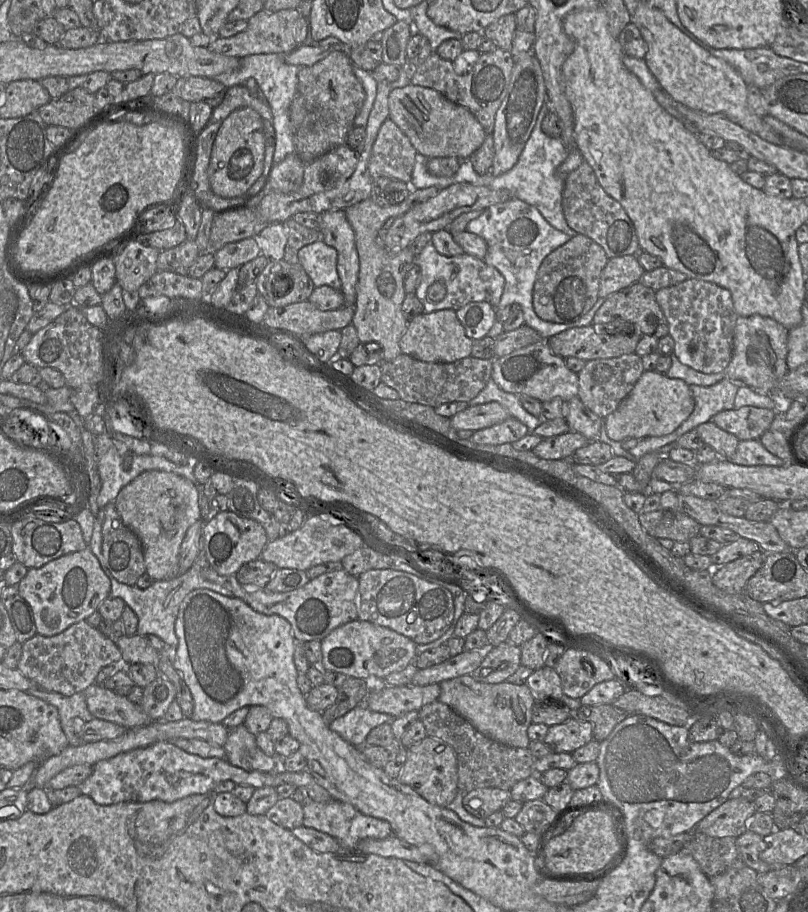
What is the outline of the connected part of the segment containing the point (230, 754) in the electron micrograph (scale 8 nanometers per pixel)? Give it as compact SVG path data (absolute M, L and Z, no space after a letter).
M243 724L230 728L223 745L225 759L232 765L246 771L252 771L249 764L250 752L257 747L256 735L252 734Z

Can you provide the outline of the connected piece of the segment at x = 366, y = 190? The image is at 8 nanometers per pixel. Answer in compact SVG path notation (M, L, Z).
M378 81L377 94L370 112L366 136L358 148L341 145L306 164L301 187L291 193L270 192L258 206L264 225L284 223L299 212L320 215L330 210L345 210L367 198L373 197L374 178L369 173L368 163L372 147L382 124L389 118L388 97L391 86L387 81Z

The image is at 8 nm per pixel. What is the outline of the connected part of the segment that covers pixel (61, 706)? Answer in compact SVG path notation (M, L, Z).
M33 688L25 692L45 701L58 710L60 724L70 746L83 744L80 739L80 732L83 726L94 718L88 710L83 692L72 696L48 692L41 688Z

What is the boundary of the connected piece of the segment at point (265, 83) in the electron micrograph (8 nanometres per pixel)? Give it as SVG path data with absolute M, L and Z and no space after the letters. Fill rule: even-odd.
M255 54L240 58L240 66L233 72L222 73L213 79L222 83L226 88L235 85L244 85L249 78L254 78L259 85L264 98L268 102L276 133L276 147L273 165L282 162L288 155L295 153L293 142L293 127L290 120L290 106L297 93L298 72L301 67L285 62L286 54Z

